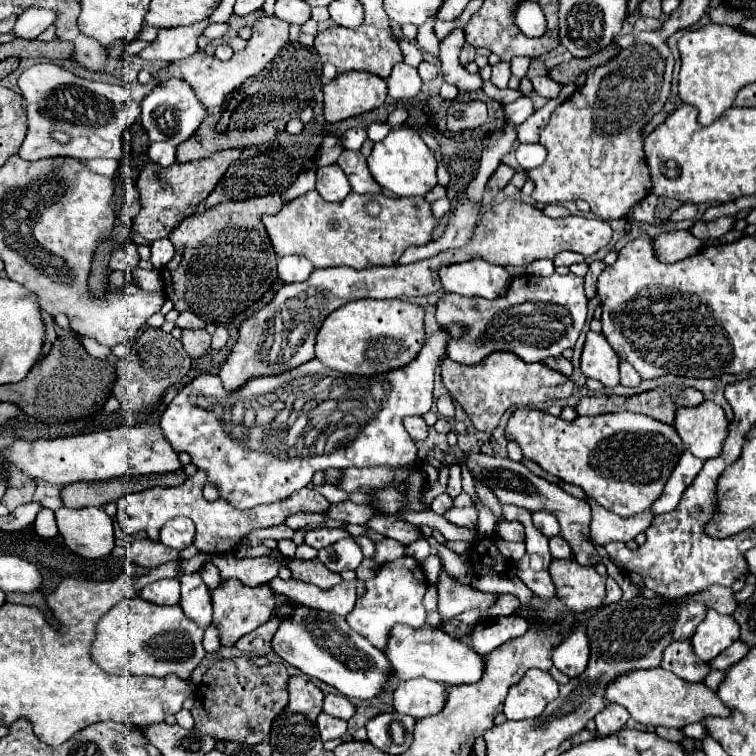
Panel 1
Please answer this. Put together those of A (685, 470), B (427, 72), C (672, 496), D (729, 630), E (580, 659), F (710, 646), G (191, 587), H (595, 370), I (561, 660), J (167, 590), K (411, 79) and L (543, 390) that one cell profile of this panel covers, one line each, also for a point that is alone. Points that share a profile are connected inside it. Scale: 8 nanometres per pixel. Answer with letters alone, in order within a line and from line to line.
A C
B
D F
E I
G
H
J
K
L

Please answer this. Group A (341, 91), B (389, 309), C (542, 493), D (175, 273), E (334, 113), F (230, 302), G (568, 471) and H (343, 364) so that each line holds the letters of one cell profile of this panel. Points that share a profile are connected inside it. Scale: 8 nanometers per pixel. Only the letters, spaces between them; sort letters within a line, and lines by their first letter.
A E
B H
C
D F
G

